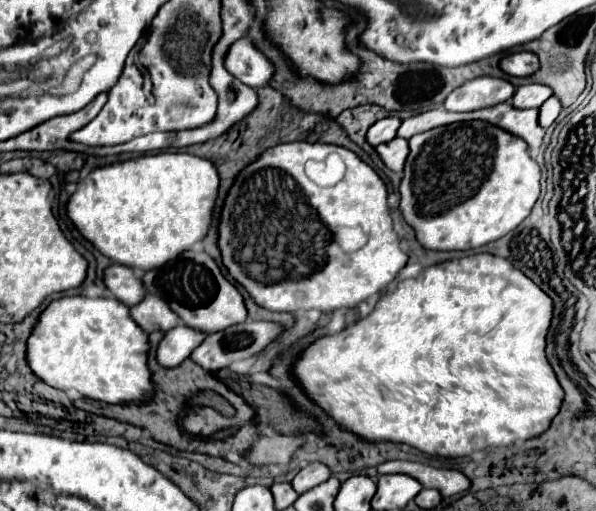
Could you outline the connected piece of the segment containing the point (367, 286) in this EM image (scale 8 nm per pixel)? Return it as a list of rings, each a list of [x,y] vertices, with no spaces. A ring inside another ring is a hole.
[[[289,142],[265,150],[255,162],[245,166],[225,196],[217,226],[217,246],[223,266],[249,292],[255,304],[275,312],[301,312],[309,308],[331,312],[341,306],[353,308],[391,284],[397,272],[407,264],[407,254],[401,252],[399,236],[393,232],[385,182],[361,162],[357,154],[333,144]],[[331,152],[341,154],[347,170],[341,182],[323,188],[307,178],[305,162],[323,160],[323,156]],[[353,224],[359,224],[369,234],[369,242],[357,254],[345,254],[335,242],[333,232],[337,226]]]

